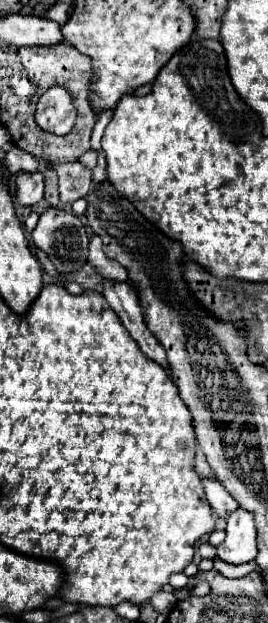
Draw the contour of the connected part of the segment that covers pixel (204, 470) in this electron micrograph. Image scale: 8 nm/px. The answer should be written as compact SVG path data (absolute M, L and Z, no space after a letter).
M197 449L197 457L195 457L195 469L199 475L203 477L215 477L215 473L211 473L211 467L205 461L205 455L201 453L201 449Z

